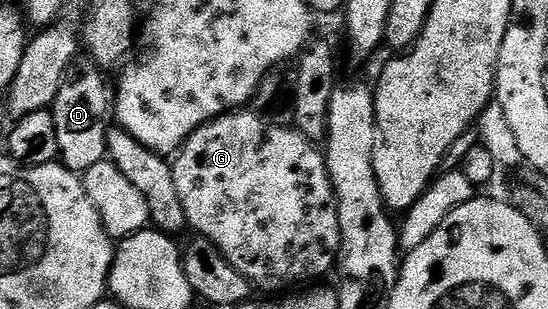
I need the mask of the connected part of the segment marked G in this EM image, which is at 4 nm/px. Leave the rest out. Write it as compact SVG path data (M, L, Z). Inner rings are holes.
M238 109L221 115L211 123L204 123L182 145L172 160L173 176L175 177L175 190L179 192L179 201L183 204L183 213L187 213L187 224L194 227L196 234L203 239L209 239L221 250L221 256L225 258L247 281L252 283L258 292L260 291L285 291L309 285L312 279L325 275L329 270L334 270L341 253L341 230L339 229L339 213L337 212L337 198L333 192L333 186L329 180L329 170L325 164L325 156L322 148L314 140L306 137L303 132L292 126L277 127L268 119L262 117L256 110Z

